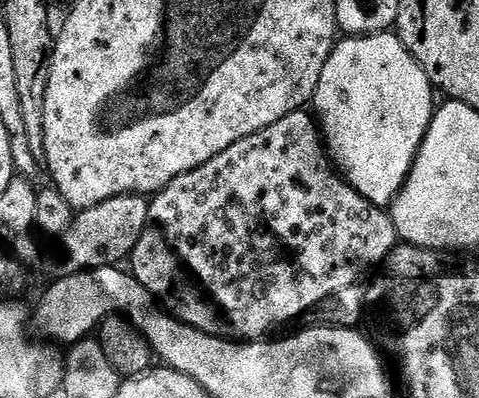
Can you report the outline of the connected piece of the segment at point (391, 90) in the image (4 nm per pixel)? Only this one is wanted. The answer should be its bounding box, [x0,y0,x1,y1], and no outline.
[312,31,436,205]

